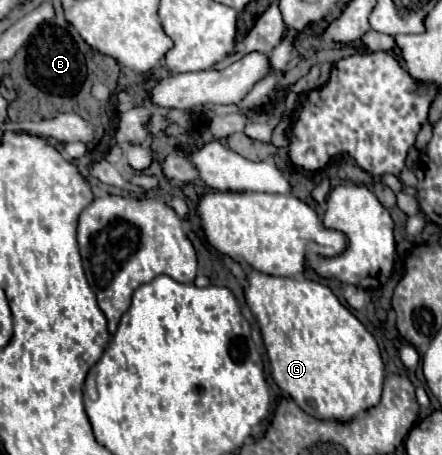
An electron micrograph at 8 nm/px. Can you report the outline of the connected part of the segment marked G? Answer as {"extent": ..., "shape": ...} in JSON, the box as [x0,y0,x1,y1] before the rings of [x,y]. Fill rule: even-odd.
{"extent":[246,270,384,422],"shape":[[[250,270],[250,286],[246,288],[246,302],[256,316],[262,340],[270,358],[272,378],[294,402],[316,420],[338,420],[350,422],[360,412],[374,408],[382,398],[384,384],[384,362],[374,336],[362,326],[362,322],[344,308],[332,290],[324,284],[306,278],[280,278]]]}

